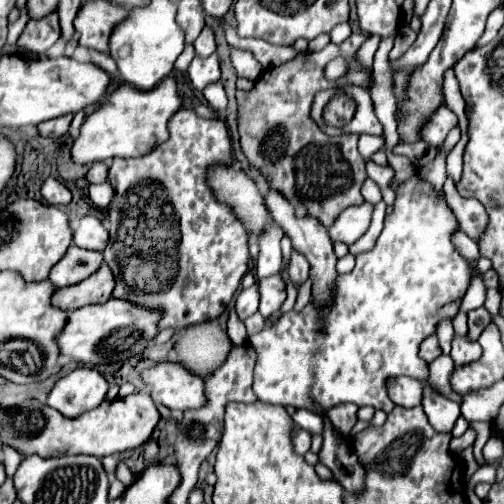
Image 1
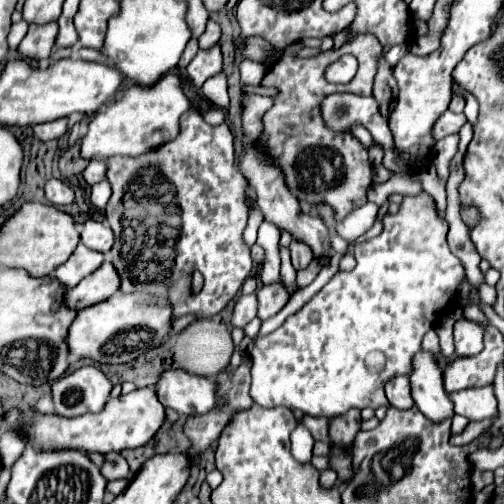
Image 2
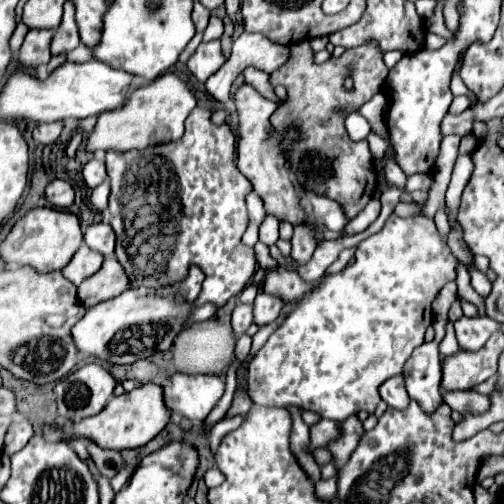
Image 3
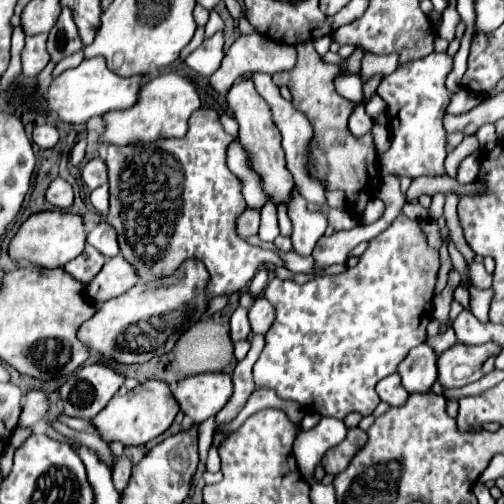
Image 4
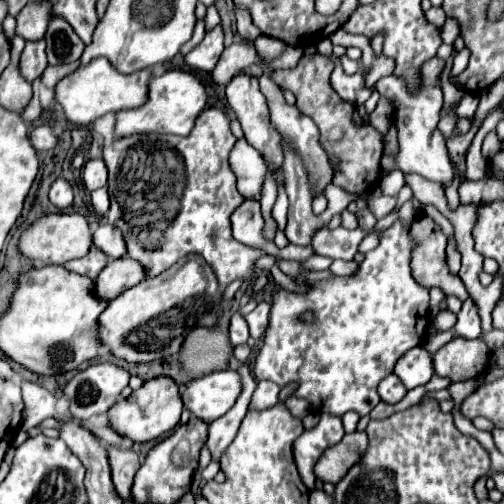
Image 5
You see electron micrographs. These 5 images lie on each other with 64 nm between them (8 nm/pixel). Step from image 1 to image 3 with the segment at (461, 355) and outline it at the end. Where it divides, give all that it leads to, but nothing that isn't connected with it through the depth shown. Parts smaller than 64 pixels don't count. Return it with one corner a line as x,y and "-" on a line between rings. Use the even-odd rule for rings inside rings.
462,316
454,322
454,328
458,344
464,350
478,350
494,332
500,332
500,324
488,316

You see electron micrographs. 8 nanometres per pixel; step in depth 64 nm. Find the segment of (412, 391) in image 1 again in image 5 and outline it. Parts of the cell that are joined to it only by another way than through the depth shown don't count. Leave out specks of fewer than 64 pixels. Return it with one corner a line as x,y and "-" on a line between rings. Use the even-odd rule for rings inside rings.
394,374
386,376
386,378
380,382
380,386
378,386
380,398
382,398
384,402
388,402
388,404
400,402
400,400
406,396
406,392
408,392
408,390
404,388
404,384
400,384
398,376
394,376

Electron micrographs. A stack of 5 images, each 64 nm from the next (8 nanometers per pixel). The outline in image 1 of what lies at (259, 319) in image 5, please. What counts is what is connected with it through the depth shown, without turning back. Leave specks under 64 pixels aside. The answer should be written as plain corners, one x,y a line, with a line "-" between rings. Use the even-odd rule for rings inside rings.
280,274
260,280
258,292
260,292
260,314
264,318
278,312
286,300
286,286
284,286
284,280
280,278

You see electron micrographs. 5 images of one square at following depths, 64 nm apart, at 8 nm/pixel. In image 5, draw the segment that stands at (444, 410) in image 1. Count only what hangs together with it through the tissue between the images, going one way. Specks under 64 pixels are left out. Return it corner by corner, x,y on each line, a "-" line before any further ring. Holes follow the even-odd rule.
422,346
408,350
404,356
398,358
398,362
394,366
394,374
402,380
402,384
408,390
416,388
420,384
426,384
434,374
432,354
426,352

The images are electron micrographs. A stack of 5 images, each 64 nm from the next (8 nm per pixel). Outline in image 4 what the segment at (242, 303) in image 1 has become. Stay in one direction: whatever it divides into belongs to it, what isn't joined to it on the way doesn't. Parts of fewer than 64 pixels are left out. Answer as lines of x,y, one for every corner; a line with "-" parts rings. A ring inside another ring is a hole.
236,308
236,312
230,318
230,338
234,342
244,340
250,336
250,324
248,324
248,310
246,308

